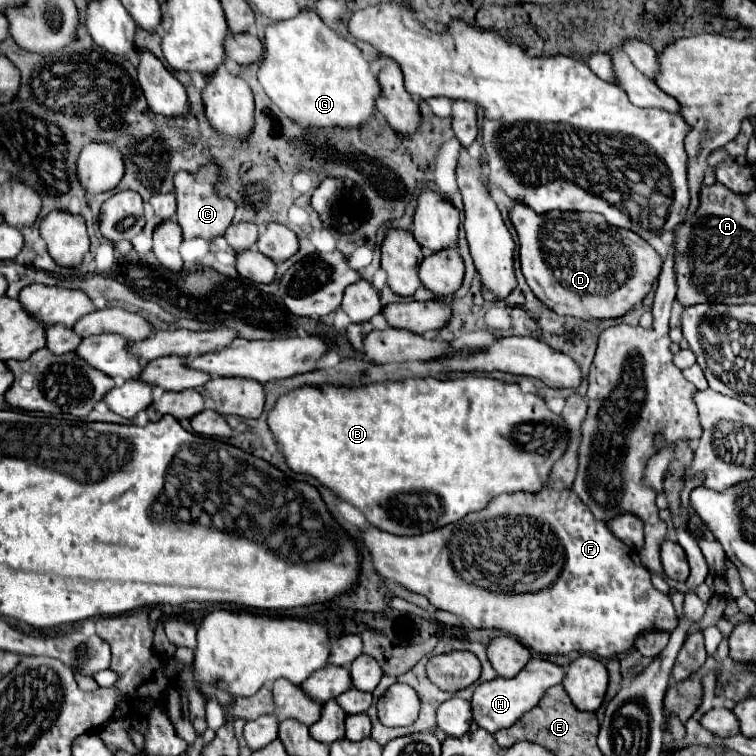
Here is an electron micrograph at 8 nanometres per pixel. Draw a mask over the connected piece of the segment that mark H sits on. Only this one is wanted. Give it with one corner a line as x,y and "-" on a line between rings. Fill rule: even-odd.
530,659
528,665
516,677
512,677
512,679
496,677
496,679
486,681
476,687
474,697
472,697
474,721
490,733
506,729
512,723
516,723
516,719
520,719
520,715
524,715
526,711
536,707
536,703
542,699
542,695
550,687
562,683
562,679
564,679
564,669
560,665
546,661
546,659

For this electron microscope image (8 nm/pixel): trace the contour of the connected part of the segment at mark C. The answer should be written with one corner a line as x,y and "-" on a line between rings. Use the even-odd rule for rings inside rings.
206,165
198,173
178,171
174,175
174,187
176,187
176,199
178,199
176,221
180,223
180,227
184,231
184,239
202,237
206,241
212,241
214,237
224,235
224,231
232,223
236,203
232,203
232,199
228,199
228,197
218,195
218,191
216,191
218,183
222,183
218,165

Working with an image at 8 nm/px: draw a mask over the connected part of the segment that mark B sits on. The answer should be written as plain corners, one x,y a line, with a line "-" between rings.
466,375
458,379
434,379
434,377
422,377
422,379
400,379
400,381
382,381
372,385
360,385
360,387
336,387
336,385
304,385
290,393
284,393
278,397
274,409
268,413
268,427
274,433
276,441
282,447
282,453
286,457
288,467
294,473
310,475
320,485
330,489
340,499
348,501
356,509
364,513
364,517
378,529
394,535
420,535
434,531
438,527
444,527
448,523
454,523
462,519
466,513
480,511
492,501
494,497
502,493
516,493
516,491
540,491
546,487
548,473
556,459
560,459
568,445
568,431
564,429
564,421
560,415
554,415
546,403
534,395
534,393
522,393
516,383
500,383
490,377
478,377
478,375

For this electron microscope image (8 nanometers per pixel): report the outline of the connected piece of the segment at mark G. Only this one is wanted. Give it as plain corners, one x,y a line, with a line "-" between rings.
300,11
296,17
292,17
292,19
286,19
286,21
278,21
278,23
272,23
272,25
268,25
266,29
264,29
264,55
262,55
262,59
260,59
260,63
258,63
258,81
260,81
260,85
264,87
264,91
266,91
266,95
292,119
292,121
296,121
300,127
304,127
304,129
310,129
310,127
354,127
354,125
360,125
360,123
364,123
364,121
368,121
370,117
372,117
372,111
374,111
374,101
376,101
376,97
378,97
378,93
380,93
380,85
378,85
378,81
376,81
376,75
370,71
370,65
368,65
368,61
362,57
362,53
360,53
360,49
354,45
354,43
350,43
348,39
344,39
344,37
340,37
336,31
332,31
330,27
326,27
324,25
324,21
314,13
314,11

